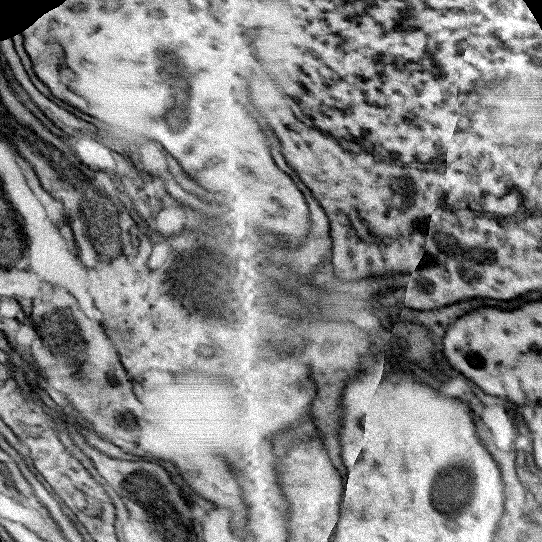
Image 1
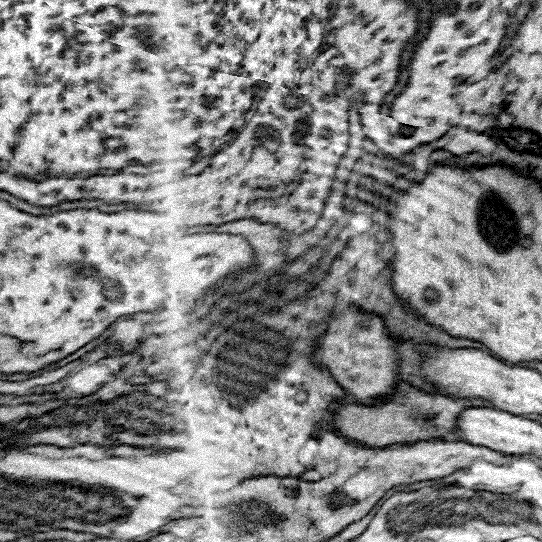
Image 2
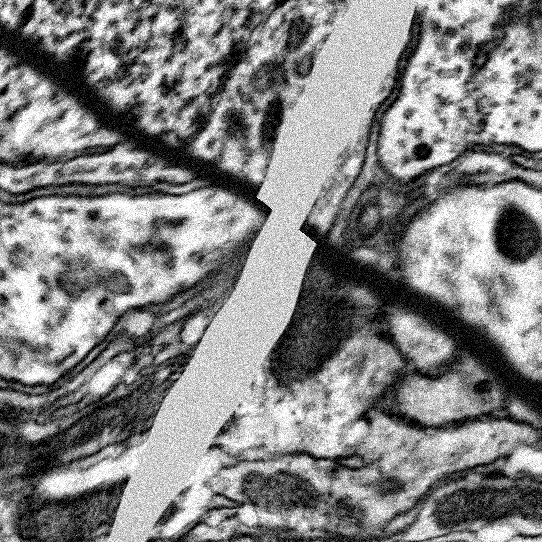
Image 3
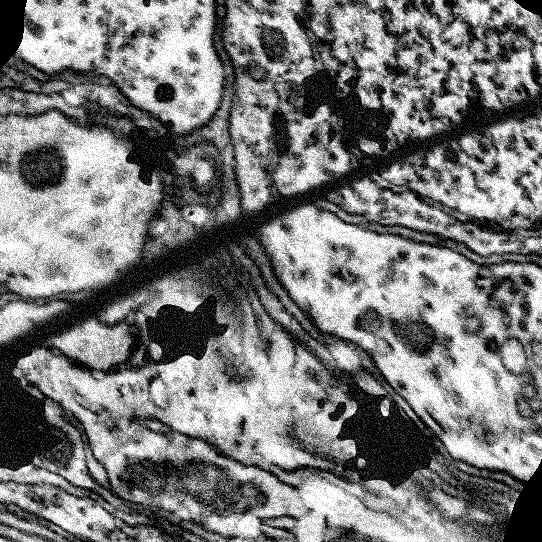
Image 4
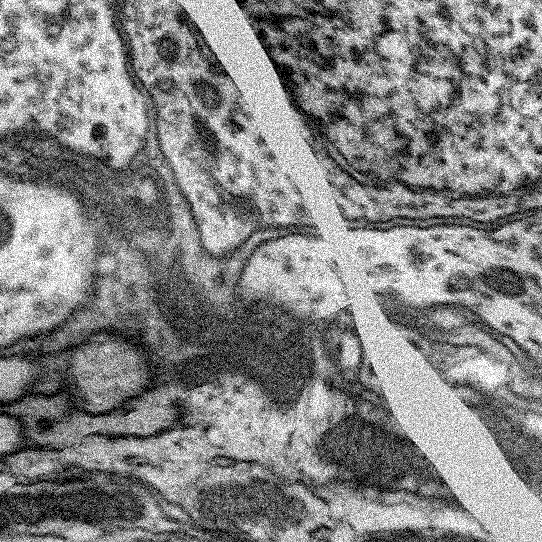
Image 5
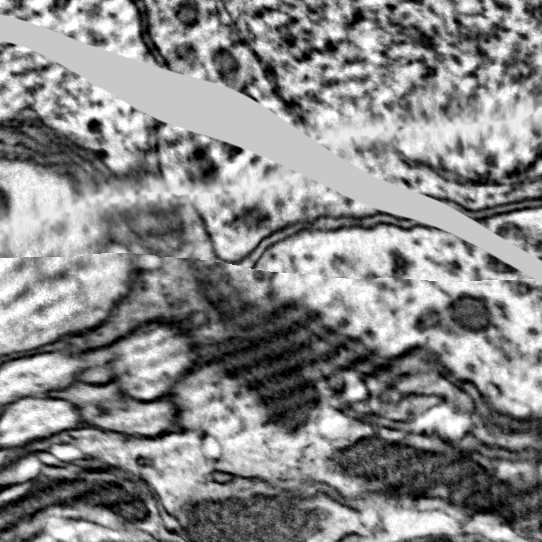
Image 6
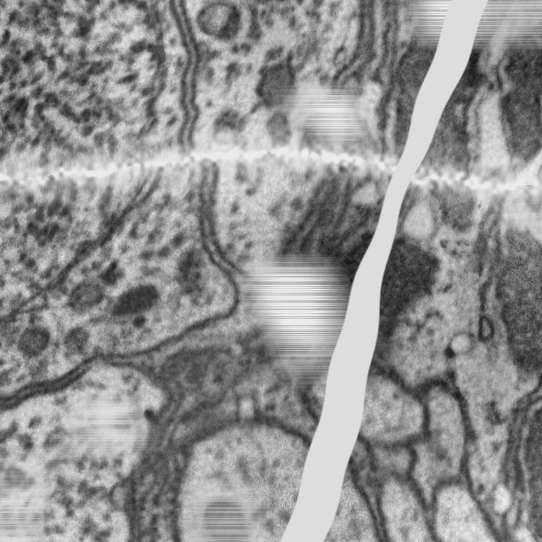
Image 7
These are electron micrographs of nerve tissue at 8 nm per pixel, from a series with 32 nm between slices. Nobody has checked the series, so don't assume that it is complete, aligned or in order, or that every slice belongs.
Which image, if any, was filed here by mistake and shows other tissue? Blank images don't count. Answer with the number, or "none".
none

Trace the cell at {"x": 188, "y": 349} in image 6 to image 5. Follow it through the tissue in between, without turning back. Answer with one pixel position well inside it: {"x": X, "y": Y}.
{"x": 110, "y": 370}

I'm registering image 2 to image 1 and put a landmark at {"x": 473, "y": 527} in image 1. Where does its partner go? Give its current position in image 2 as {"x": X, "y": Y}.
{"x": 536, "y": 220}

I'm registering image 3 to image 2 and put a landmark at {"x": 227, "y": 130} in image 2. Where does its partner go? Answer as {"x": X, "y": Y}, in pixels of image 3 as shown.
{"x": 192, "y": 121}

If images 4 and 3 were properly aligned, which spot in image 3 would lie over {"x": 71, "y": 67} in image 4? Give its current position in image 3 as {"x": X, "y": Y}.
{"x": 511, "y": 143}

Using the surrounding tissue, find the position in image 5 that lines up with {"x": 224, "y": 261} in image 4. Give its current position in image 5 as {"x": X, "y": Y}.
{"x": 241, "y": 339}

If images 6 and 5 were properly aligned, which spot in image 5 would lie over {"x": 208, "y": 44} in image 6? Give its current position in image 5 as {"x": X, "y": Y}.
{"x": 189, "y": 78}

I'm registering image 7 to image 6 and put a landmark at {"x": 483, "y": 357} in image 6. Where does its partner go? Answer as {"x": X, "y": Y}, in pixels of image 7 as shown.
{"x": 314, "y": 68}

